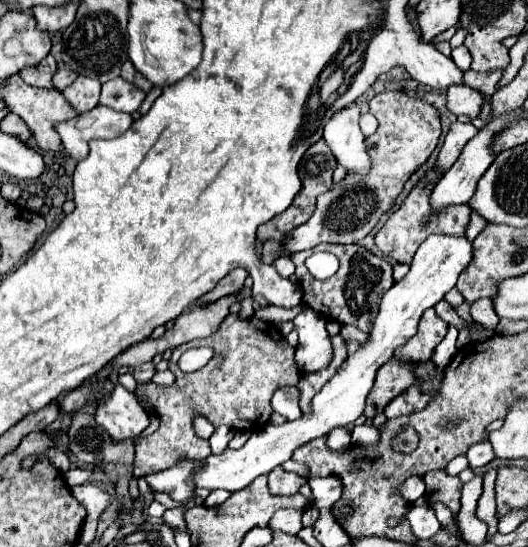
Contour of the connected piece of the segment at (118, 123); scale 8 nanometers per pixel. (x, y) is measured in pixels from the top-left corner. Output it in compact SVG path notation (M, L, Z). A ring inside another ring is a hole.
M98 105L92 111L80 113L74 119L54 125L58 129L64 147L60 155L82 161L88 155L88 143L92 139L120 137L130 125L132 125L132 115Z

